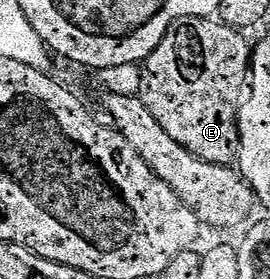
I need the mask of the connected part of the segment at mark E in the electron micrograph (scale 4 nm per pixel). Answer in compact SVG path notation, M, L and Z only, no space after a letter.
M182 18L165 32L161 44L148 56L142 67L141 97L149 112L156 117L165 132L179 145L183 145L201 161L231 166L239 157L238 114L241 105L239 93L243 81L248 81L252 65L252 47L242 38L240 31L211 18Z

